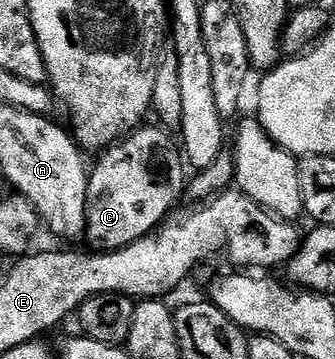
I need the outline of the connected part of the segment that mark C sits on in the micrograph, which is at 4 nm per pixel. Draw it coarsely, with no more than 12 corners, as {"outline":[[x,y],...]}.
{"outline":[[142,125],[89,171],[84,238],[118,251],[187,191],[172,130]]}

